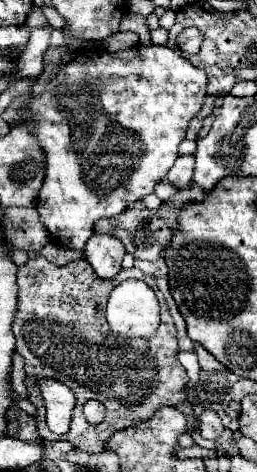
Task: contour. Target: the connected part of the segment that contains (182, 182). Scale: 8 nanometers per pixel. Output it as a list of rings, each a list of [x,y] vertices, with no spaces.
[[[178,156],[168,172],[168,180],[178,190],[182,190],[192,182],[192,174],[194,174],[194,156]]]

